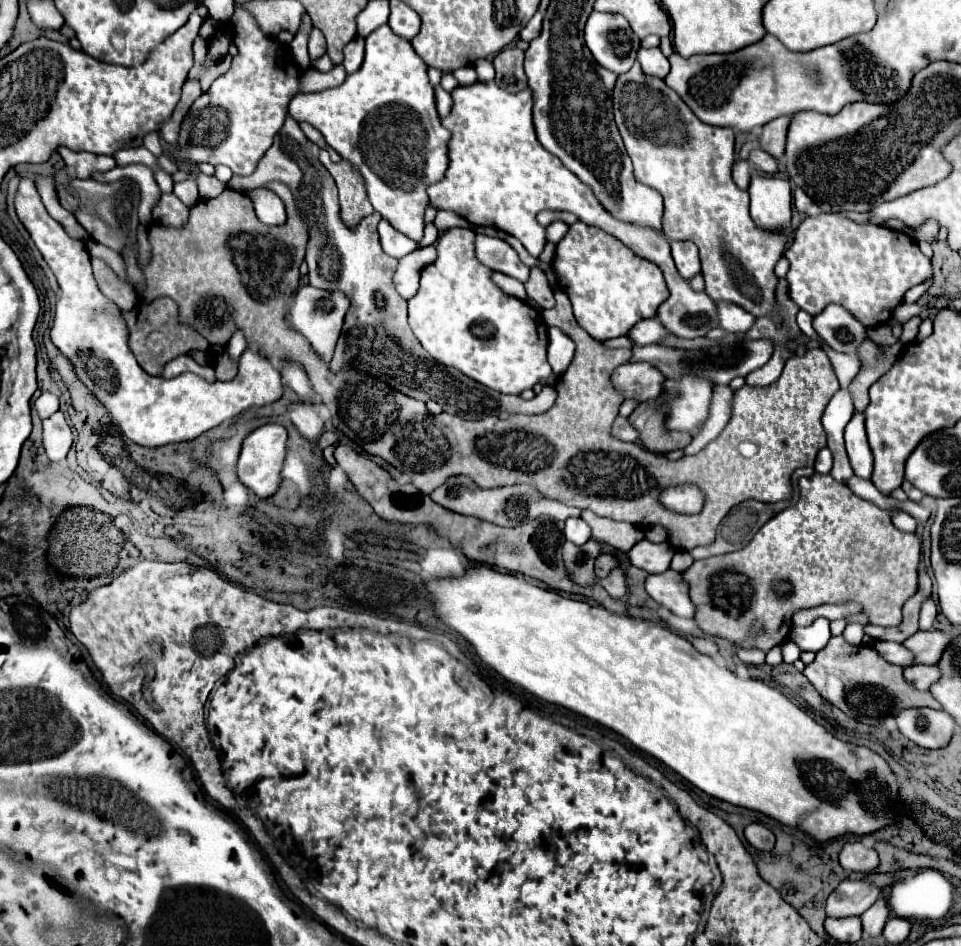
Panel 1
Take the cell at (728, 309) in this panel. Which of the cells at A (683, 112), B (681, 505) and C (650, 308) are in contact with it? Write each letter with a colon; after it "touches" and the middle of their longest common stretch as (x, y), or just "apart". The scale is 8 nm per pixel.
A: touches (738, 305)
B: apart
C: apart

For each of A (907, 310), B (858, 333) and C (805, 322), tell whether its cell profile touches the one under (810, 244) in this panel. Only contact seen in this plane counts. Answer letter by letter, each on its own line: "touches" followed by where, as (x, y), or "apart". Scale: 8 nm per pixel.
A: touches (895, 307)
B: touches (843, 307)
C: touches (806, 311)

